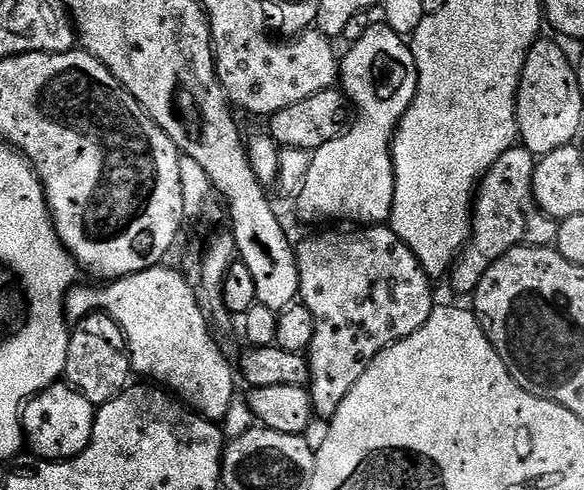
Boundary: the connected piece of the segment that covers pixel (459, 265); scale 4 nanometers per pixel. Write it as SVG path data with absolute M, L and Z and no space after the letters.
M517 144L514 145L512 150L503 152L503 156L499 156L499 160L495 160L495 164L482 178L473 199L473 229L471 237L469 243L465 245L465 249L458 254L451 271L453 286L459 293L465 294L465 296L472 296L477 291L479 280L483 280L483 272L487 272L487 268L491 268L491 264L495 264L495 260L499 260L499 256L503 256L511 248L516 246L552 247L556 243L557 222L549 218L543 212L543 208L539 208L539 204L535 200L533 177L535 176L536 167L534 154L526 150L524 146Z

